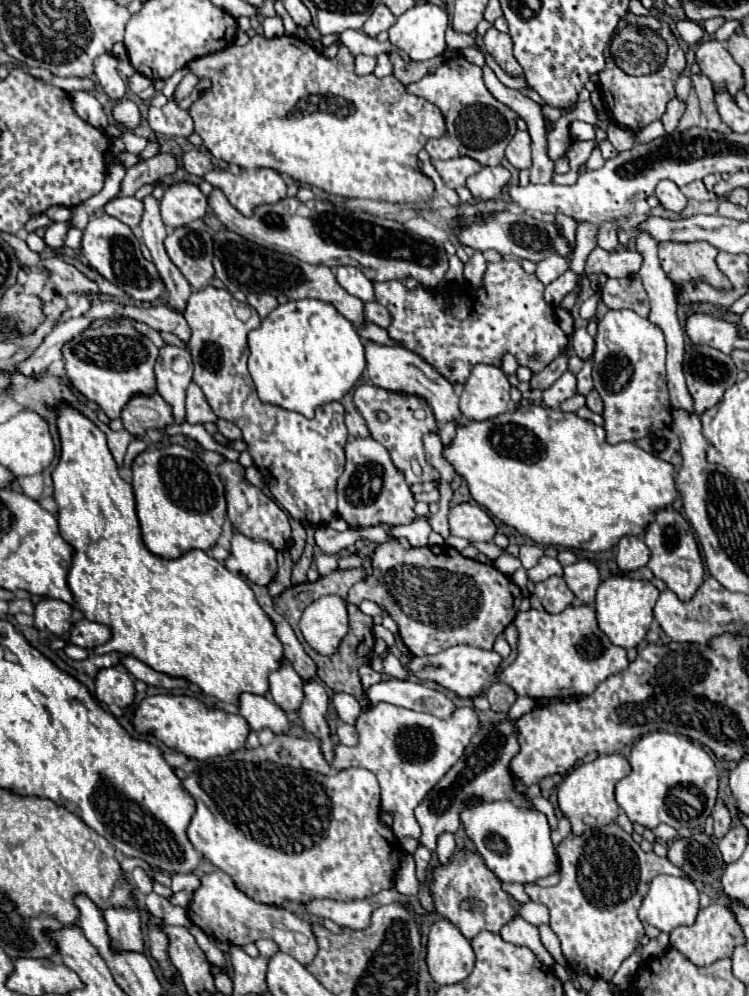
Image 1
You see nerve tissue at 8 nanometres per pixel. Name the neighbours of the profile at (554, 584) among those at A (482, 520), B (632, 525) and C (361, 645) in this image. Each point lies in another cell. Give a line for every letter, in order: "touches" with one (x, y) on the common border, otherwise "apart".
A: apart
B: apart
C: apart

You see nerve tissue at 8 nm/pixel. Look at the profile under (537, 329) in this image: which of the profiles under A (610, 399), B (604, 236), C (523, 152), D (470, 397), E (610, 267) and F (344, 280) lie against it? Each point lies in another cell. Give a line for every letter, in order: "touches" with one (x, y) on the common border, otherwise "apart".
A: apart
B: apart
C: apart
D: touches (480, 363)
E: apart
F: touches (374, 292)

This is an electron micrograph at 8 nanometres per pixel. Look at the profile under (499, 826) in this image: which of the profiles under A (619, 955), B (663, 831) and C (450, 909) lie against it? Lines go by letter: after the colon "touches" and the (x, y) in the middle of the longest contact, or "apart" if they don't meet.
A: touches (558, 859)
B: apart
C: touches (487, 865)

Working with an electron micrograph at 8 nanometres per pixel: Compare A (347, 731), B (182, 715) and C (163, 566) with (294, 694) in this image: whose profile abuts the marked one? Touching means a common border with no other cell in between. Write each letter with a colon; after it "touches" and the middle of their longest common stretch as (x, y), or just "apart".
A: apart
B: apart
C: touches (271, 672)

